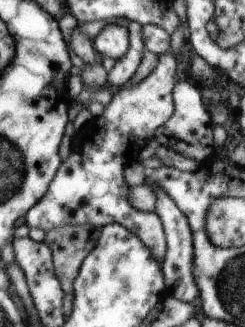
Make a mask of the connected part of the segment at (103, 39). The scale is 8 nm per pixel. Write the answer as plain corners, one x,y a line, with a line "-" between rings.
113,22
109,26
105,26
93,40
93,48
97,50
99,56
103,58
111,58
111,60
119,60
127,54
129,50
129,30
123,26
113,26

